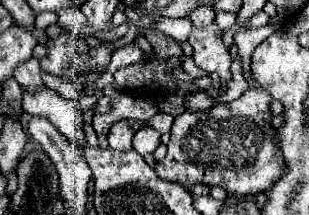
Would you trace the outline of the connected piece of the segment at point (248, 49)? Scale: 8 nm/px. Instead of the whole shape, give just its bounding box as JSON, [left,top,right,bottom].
[234,24,274,86]

